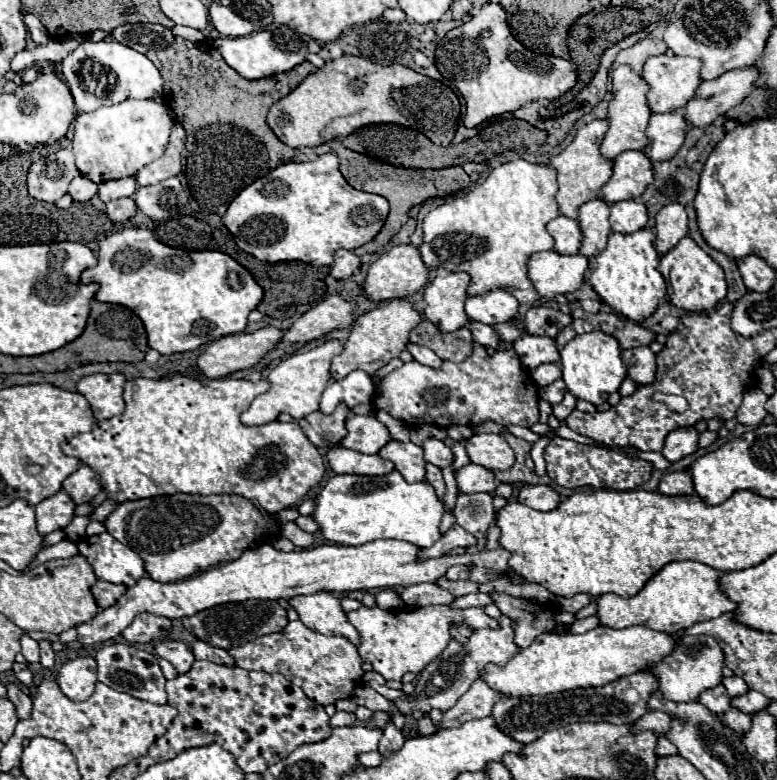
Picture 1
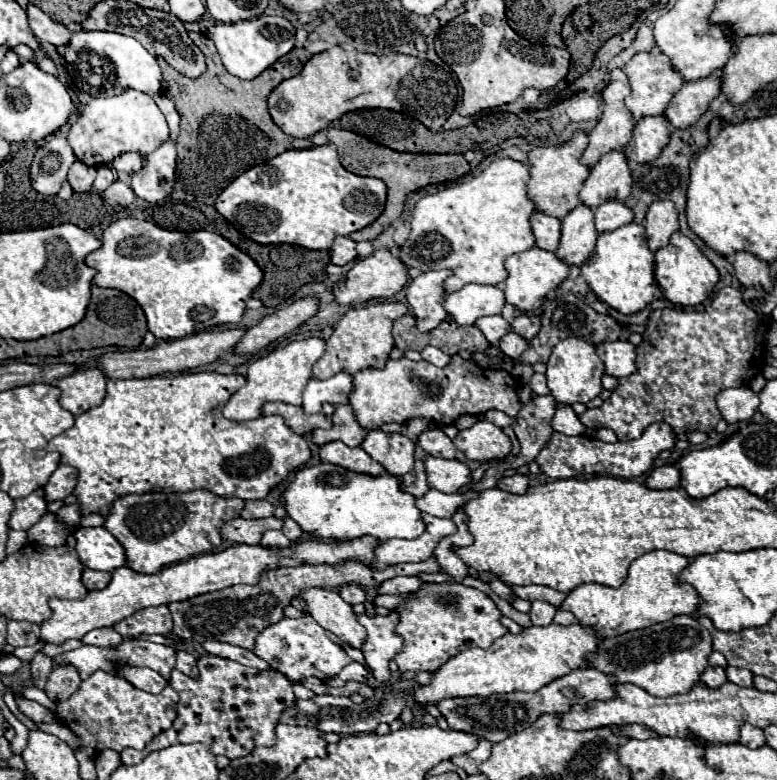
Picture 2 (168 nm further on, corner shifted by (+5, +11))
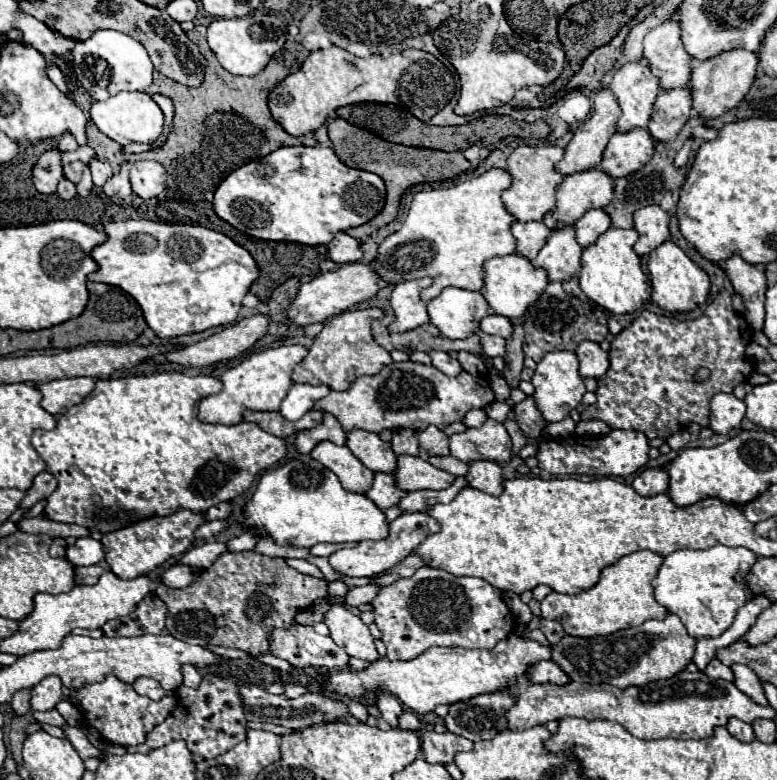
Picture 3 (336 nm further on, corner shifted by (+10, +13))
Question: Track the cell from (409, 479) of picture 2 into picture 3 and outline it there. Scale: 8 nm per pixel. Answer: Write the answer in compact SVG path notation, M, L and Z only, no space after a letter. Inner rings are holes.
M378 473L376 479L374 479L372 489L370 489L366 495L368 495L368 499L372 499L372 503L376 503L376 507L380 507L382 511L386 511L388 507L396 505L406 493L400 491L400 489L394 485L394 475Z

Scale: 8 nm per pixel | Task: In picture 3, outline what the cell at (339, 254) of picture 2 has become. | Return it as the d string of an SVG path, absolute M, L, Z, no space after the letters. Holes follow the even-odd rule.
M338 233L330 243L328 243L330 259L344 265L344 263L356 263L362 259L362 249L360 241L350 237L348 233Z

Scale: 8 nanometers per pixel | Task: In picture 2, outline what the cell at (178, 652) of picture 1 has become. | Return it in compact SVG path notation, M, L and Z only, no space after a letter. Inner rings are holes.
M179 649L179 651L177 651L177 663L175 663L175 667L177 667L181 673L185 673L185 675L191 675L191 677L195 677L195 675L197 675L195 657L193 657L191 653L183 651L183 649Z

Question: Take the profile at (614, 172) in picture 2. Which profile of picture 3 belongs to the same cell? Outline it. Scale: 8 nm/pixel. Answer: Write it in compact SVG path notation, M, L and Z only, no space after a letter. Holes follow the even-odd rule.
M600 169L568 175L560 187L556 187L554 229L574 225L586 211L606 207L612 201L614 181Z

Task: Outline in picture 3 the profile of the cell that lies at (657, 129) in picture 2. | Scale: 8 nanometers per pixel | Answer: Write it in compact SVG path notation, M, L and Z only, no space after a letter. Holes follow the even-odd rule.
M632 129L628 133L614 133L608 141L598 169L608 177L628 177L636 173L654 153L654 139L646 129Z

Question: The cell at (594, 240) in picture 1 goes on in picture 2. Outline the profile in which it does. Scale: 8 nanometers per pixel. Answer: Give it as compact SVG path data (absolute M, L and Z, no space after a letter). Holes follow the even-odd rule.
M579 203L569 215L563 217L561 245L557 255L569 265L581 265L595 249L597 229L593 225L593 209Z

